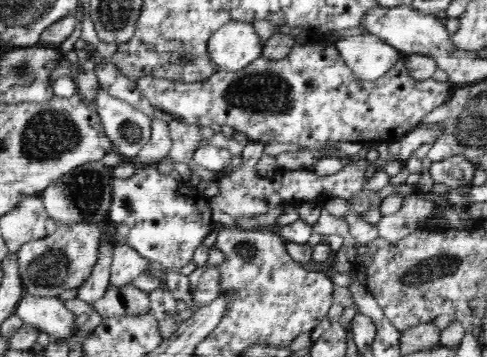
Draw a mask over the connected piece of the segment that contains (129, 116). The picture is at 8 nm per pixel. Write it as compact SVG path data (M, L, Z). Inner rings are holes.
M101 87L95 92L95 106L101 117L106 136L113 140L114 151L127 157L135 157L151 138L151 118L144 111L137 110L121 99L109 96Z

